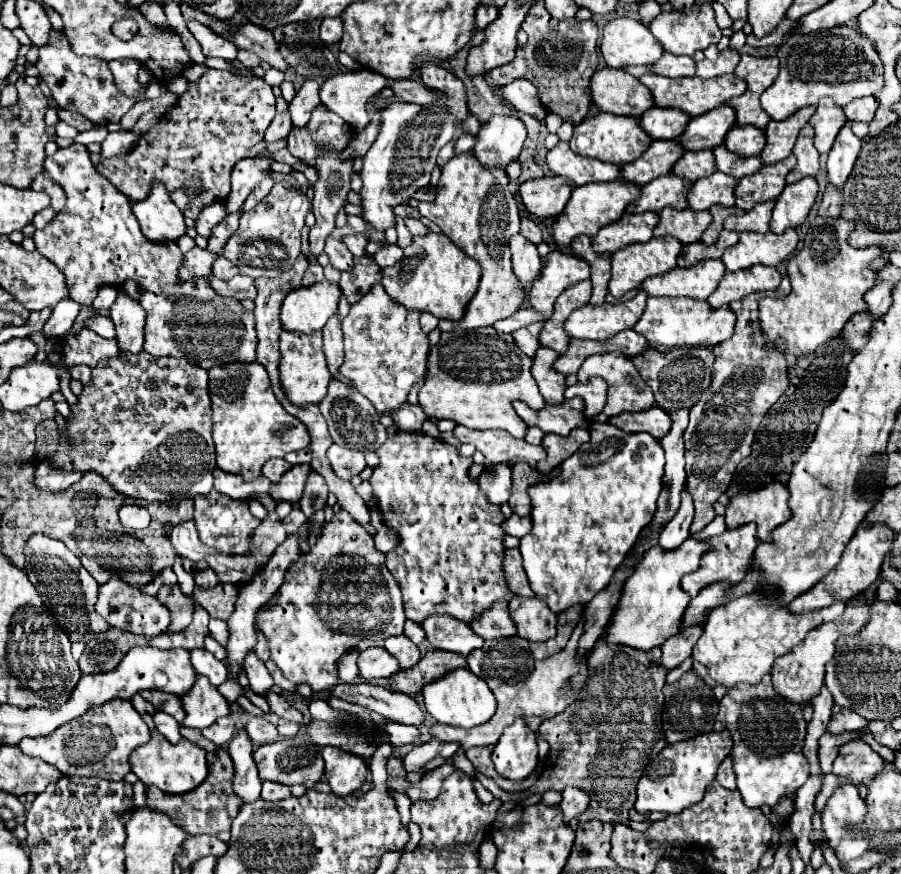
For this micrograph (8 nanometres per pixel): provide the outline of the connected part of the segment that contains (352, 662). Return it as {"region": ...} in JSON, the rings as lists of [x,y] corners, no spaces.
{"region":[[[348,650],[340,660],[338,660],[338,676],[342,682],[352,684],[356,676],[356,660],[358,660],[358,650]]]}

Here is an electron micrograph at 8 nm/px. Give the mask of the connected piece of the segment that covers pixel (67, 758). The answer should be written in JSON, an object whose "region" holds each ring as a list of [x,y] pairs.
{"region":[[[110,700],[100,708],[92,708],[88,716],[60,726],[42,738],[24,738],[18,746],[28,756],[38,756],[56,766],[64,776],[100,776],[106,780],[122,780],[130,772],[130,752],[150,740],[150,730],[130,700]]]}

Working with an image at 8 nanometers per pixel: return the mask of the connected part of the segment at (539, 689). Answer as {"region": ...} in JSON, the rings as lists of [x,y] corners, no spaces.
{"region":[[[580,624],[574,628],[572,638],[568,640],[566,648],[562,652],[558,652],[556,656],[550,656],[548,660],[538,660],[534,672],[526,680],[522,680],[514,686],[506,686],[506,684],[498,686],[494,690],[494,696],[498,698],[498,710],[492,716],[492,720],[488,720],[488,724],[482,724],[482,726],[476,726],[476,728],[470,728],[470,730],[452,728],[452,726],[446,726],[446,724],[434,724],[434,726],[430,726],[432,738],[440,738],[444,742],[456,740],[456,742],[462,744],[464,750],[468,750],[472,746],[494,746],[498,742],[498,738],[502,736],[502,730],[506,726],[510,726],[516,718],[524,718],[528,722],[528,726],[534,732],[538,732],[538,726],[544,720],[554,718],[556,714],[564,712],[572,704],[572,700],[578,698],[580,688],[584,688],[584,684],[586,684],[588,666],[586,666],[586,662],[576,660],[578,638],[580,638]]]}

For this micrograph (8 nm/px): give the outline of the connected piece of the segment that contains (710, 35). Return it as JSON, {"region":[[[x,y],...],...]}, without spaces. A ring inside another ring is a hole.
{"region":[[[712,2],[706,4],[692,4],[688,10],[672,10],[672,12],[660,12],[656,20],[650,22],[650,32],[654,38],[664,46],[666,52],[672,54],[686,54],[694,56],[696,50],[706,50],[710,44],[718,44],[722,38],[722,30],[714,22],[714,10]]]}

